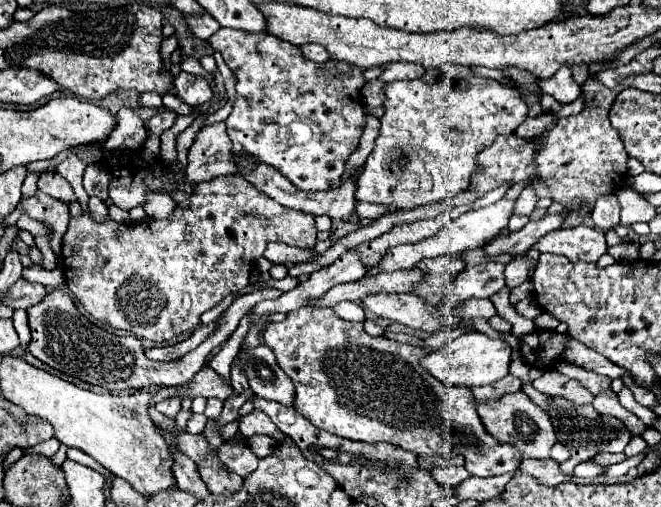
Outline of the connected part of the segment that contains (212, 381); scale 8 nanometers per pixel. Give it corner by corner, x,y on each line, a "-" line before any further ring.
206,364
188,384
182,384
176,388
158,388
152,394
152,406
168,398
186,400
186,398
196,398
196,396
228,400
232,396
232,384
226,382
210,364

